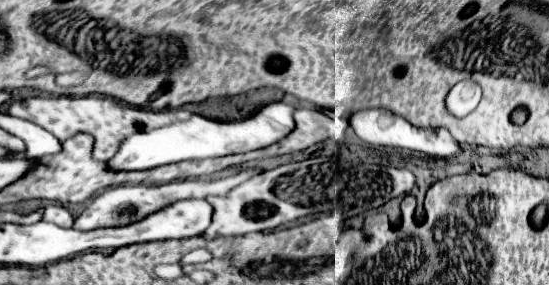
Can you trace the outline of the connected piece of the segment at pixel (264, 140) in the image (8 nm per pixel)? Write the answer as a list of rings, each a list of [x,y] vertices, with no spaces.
[[[277,101],[261,107],[253,117],[243,119],[243,121],[213,121],[205,119],[201,115],[193,115],[187,121],[177,121],[167,127],[149,131],[149,133],[135,133],[133,137],[127,137],[123,141],[119,153],[107,161],[111,169],[119,171],[133,171],[133,169],[151,169],[159,165],[169,165],[169,163],[179,163],[187,159],[207,159],[207,157],[225,157],[225,155],[237,155],[237,153],[247,153],[255,149],[269,147],[283,137],[287,137],[295,129],[295,107]]]

